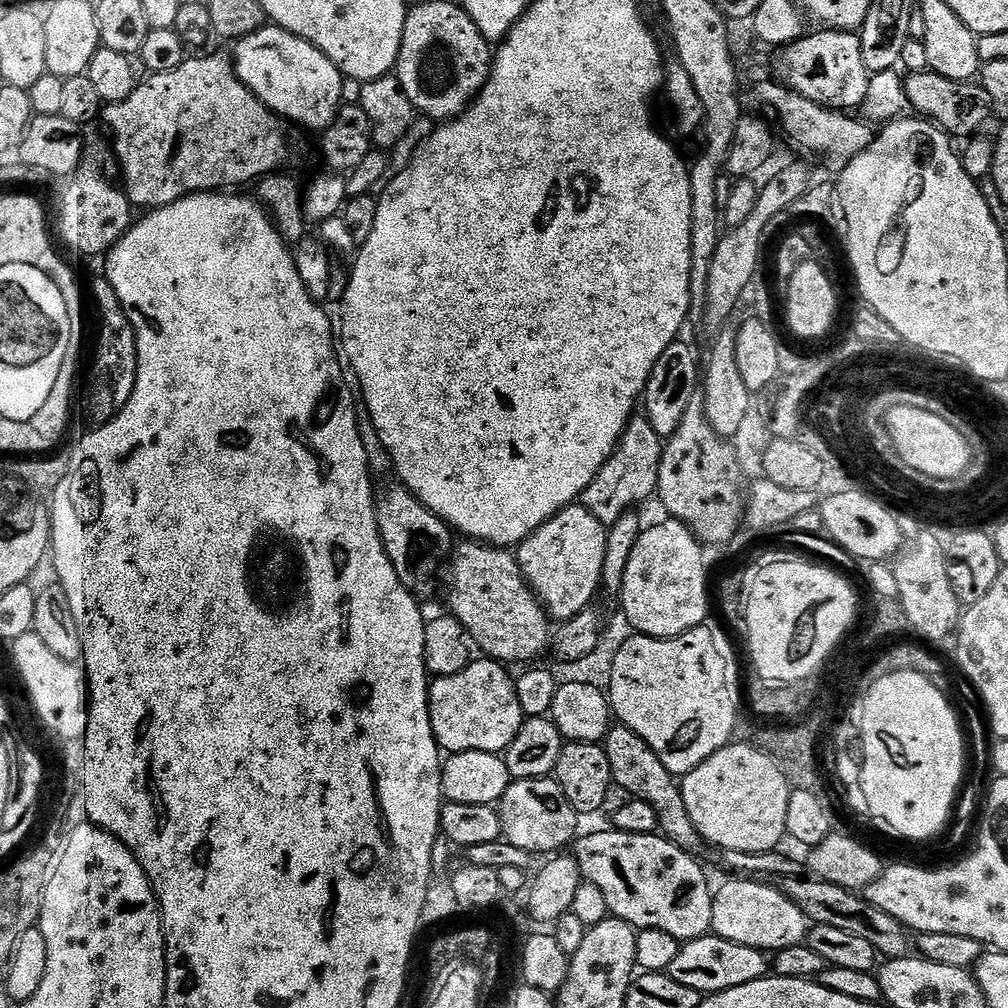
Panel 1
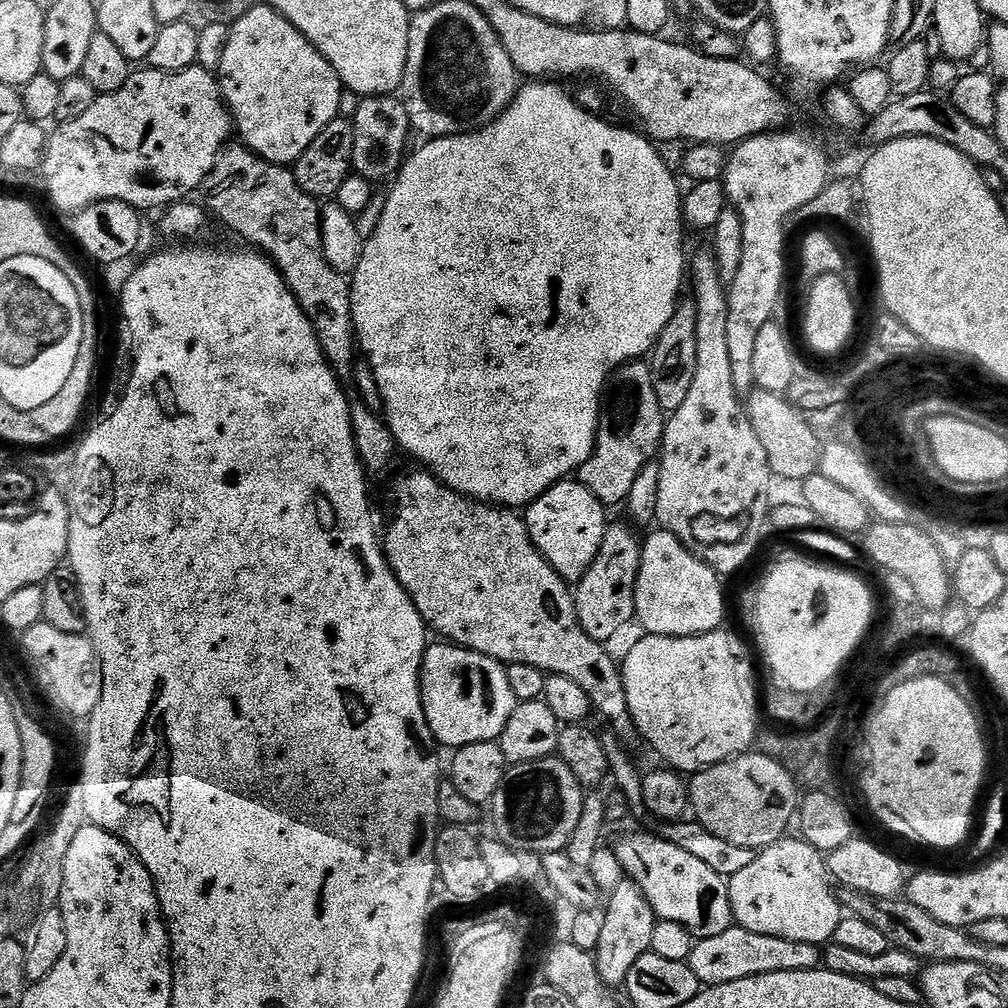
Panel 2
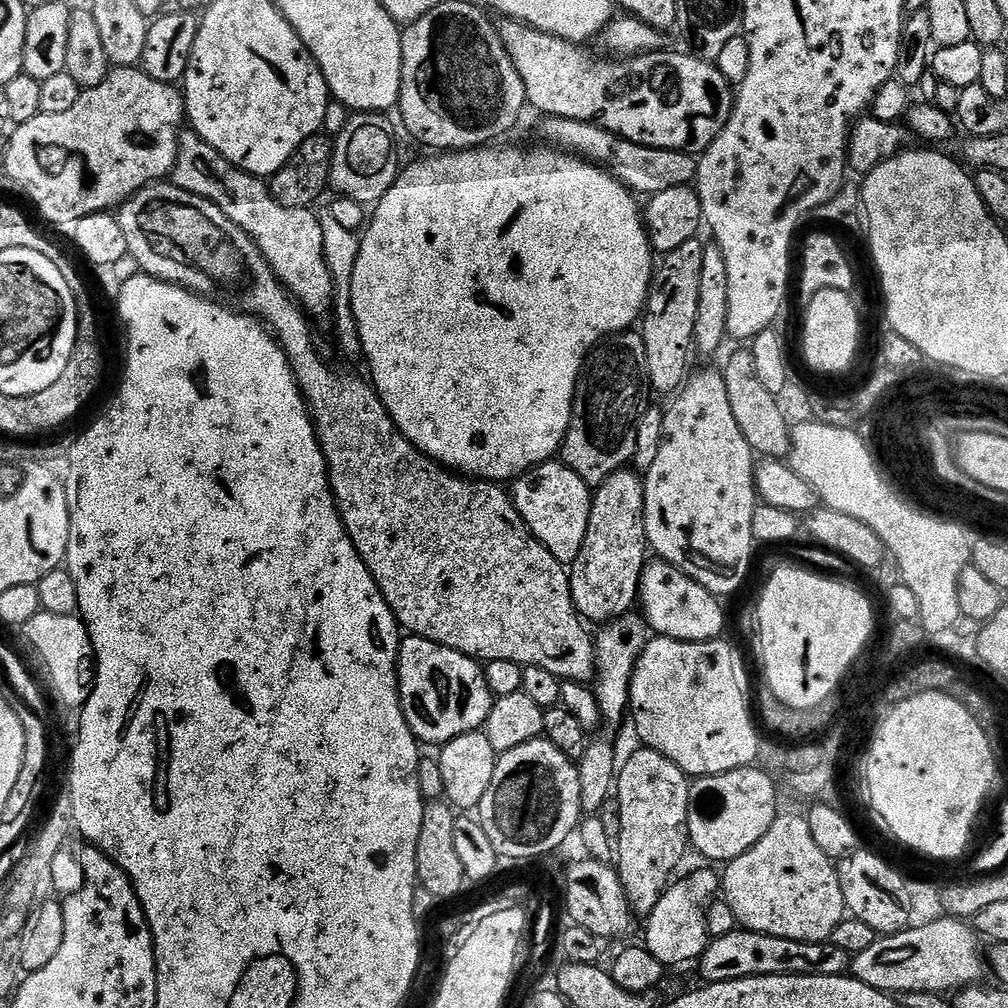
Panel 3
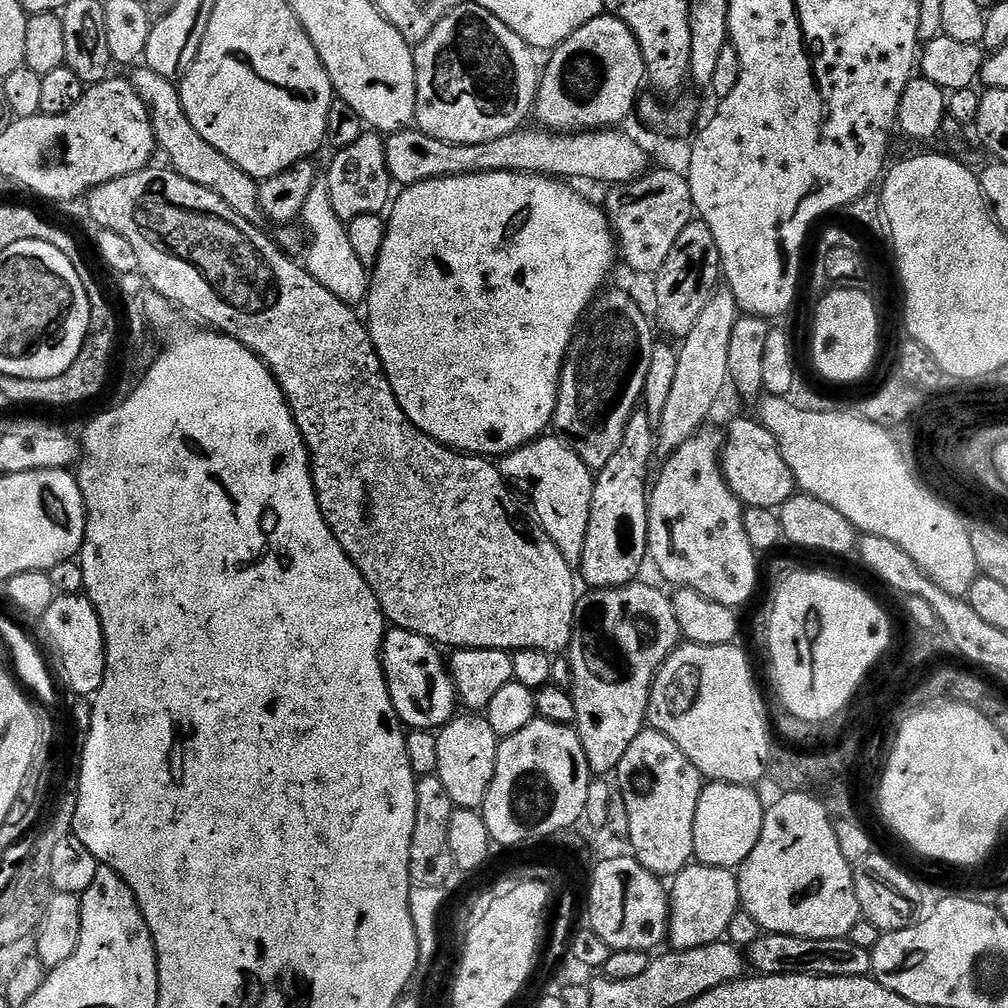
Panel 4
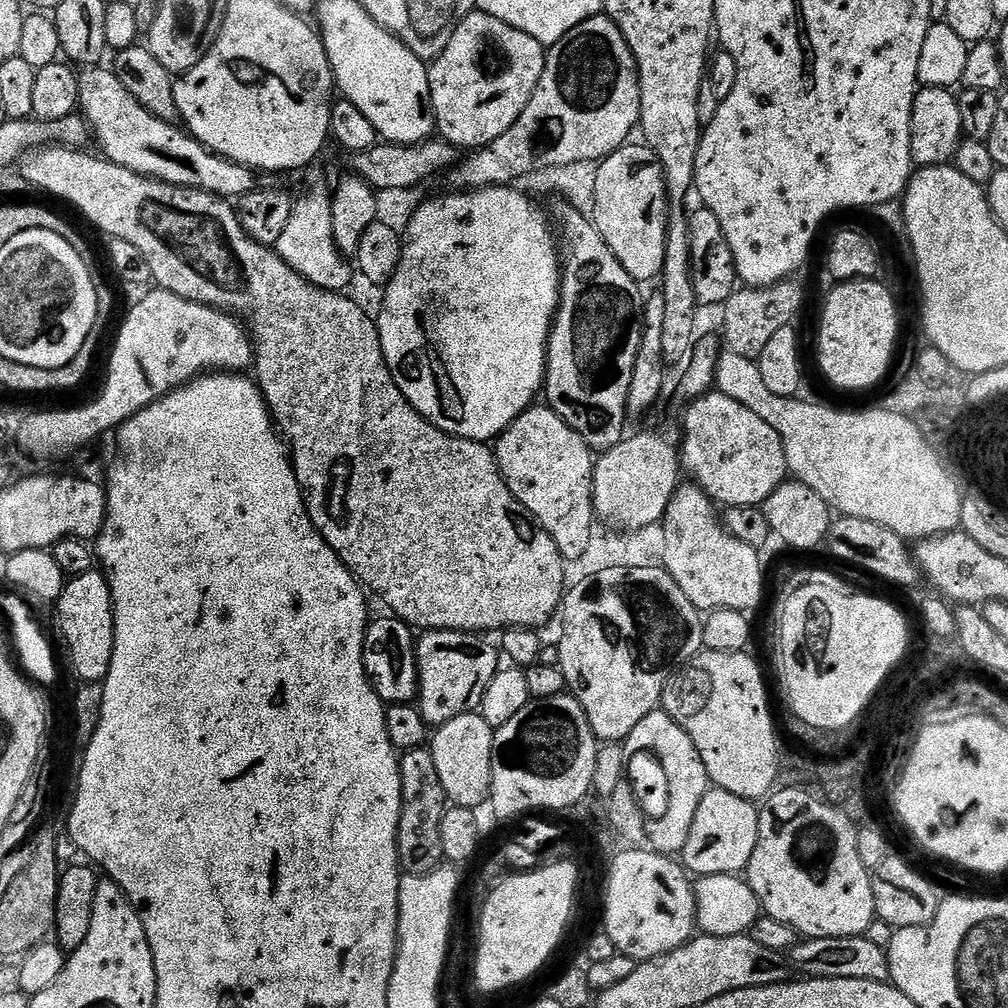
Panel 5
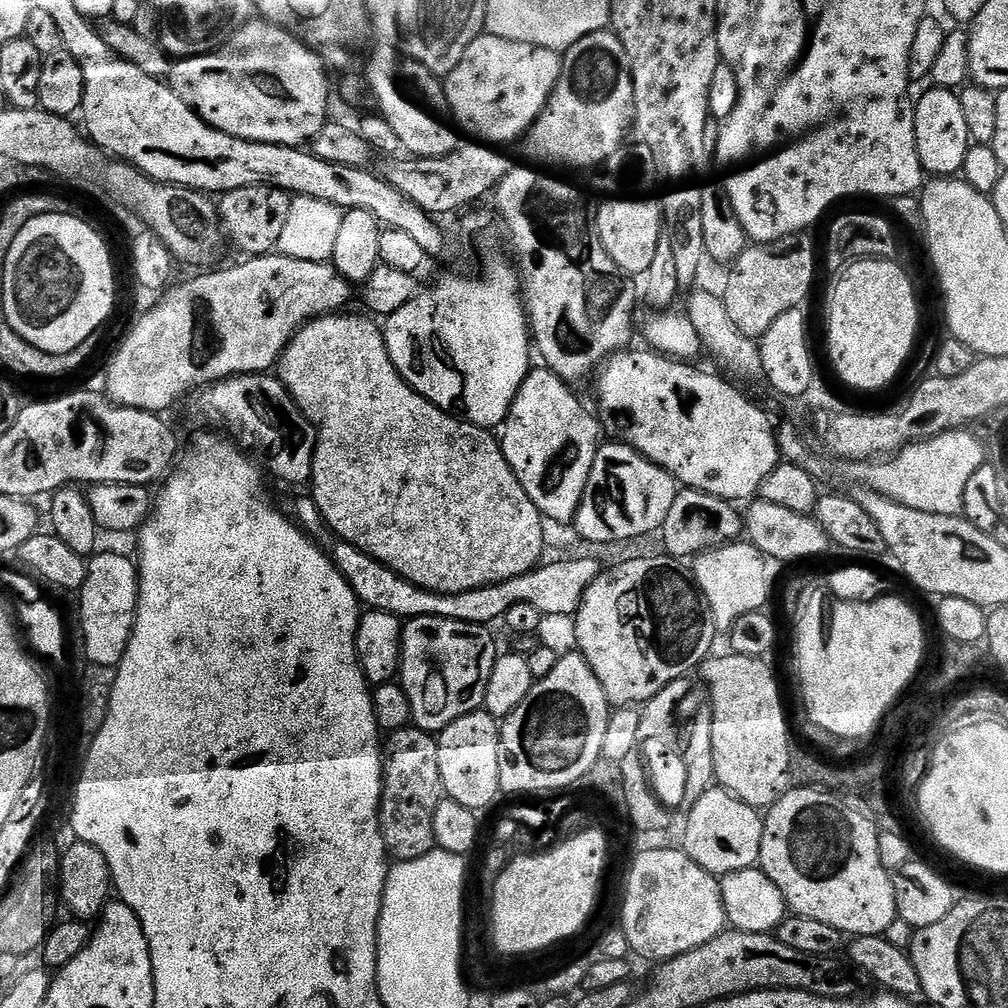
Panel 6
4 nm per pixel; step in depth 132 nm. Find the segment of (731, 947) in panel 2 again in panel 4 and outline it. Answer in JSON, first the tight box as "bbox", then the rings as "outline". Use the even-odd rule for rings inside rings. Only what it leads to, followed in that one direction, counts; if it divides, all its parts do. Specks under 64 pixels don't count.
{"bbox":[746,932,872,978],"outline":[[[773,932],[762,934],[746,949],[746,960],[762,976],[825,976],[826,978],[862,978],[872,971],[872,954],[843,940],[807,940]]]}

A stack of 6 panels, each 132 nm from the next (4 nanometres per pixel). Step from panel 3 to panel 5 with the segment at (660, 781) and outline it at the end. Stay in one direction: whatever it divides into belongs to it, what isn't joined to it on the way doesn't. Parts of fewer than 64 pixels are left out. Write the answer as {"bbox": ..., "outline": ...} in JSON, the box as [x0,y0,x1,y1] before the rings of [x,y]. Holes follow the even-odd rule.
{"bbox":[622,710,710,857],"outline":[[[662,710],[646,714],[624,741],[622,747],[625,757],[649,752],[662,764],[667,777],[669,805],[666,814],[657,820],[648,820],[646,824],[646,844],[649,849],[663,856],[679,857],[686,846],[686,838],[690,838],[690,826],[694,826],[694,817],[698,815],[698,806],[702,806],[702,798],[706,798],[710,781],[706,774],[706,762],[702,762],[702,754],[698,754],[698,746],[690,742],[690,734],[670,718]]]}

